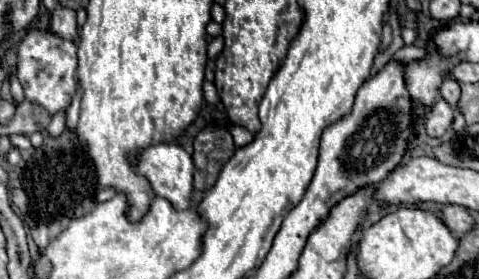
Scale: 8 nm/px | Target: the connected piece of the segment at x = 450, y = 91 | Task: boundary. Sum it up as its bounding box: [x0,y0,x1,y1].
[439,76,461,108]

